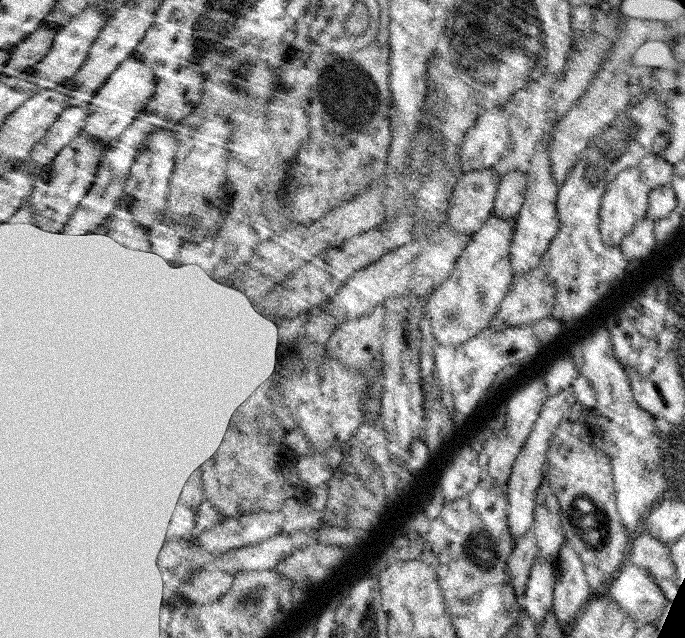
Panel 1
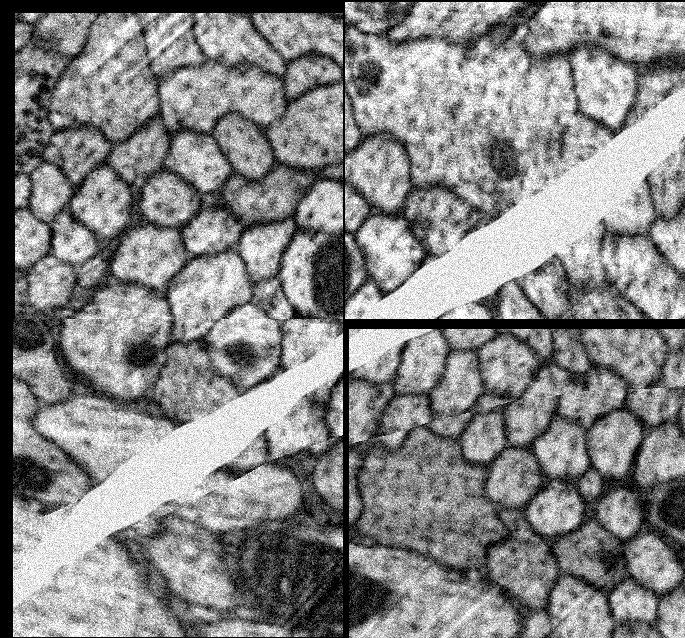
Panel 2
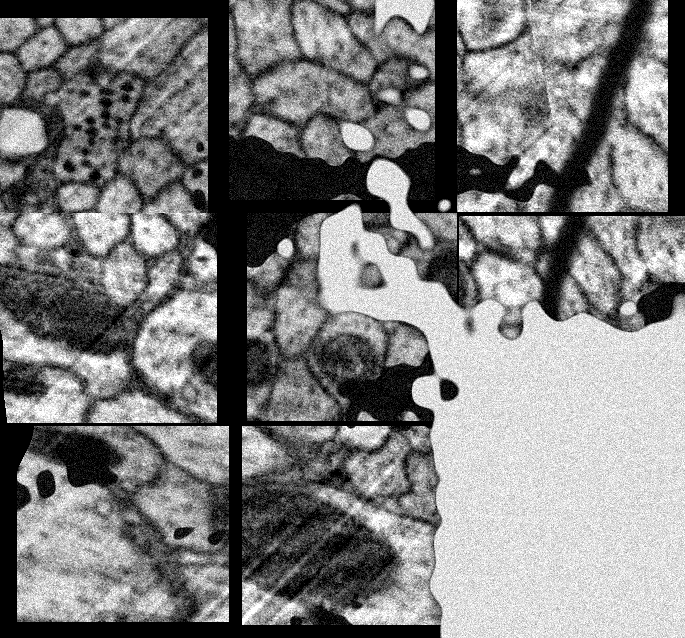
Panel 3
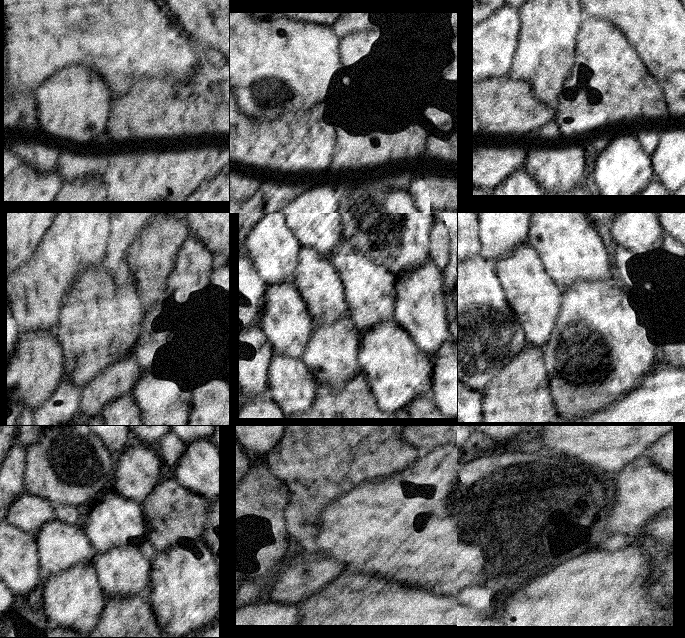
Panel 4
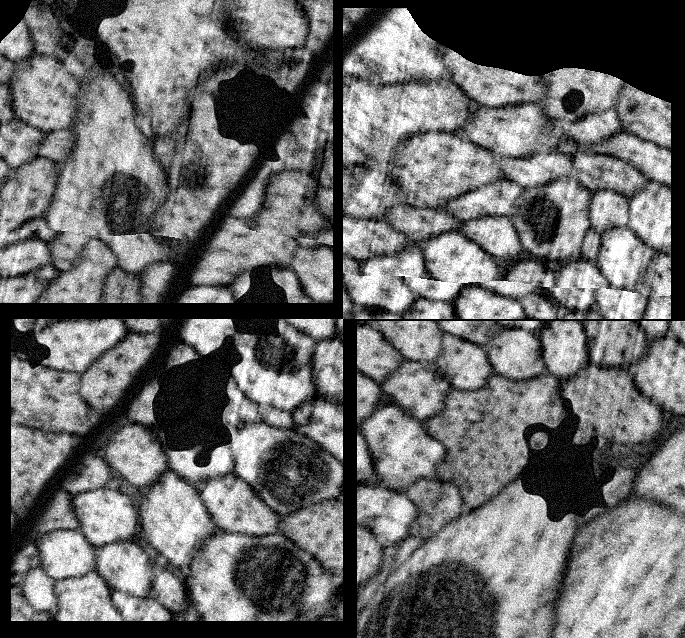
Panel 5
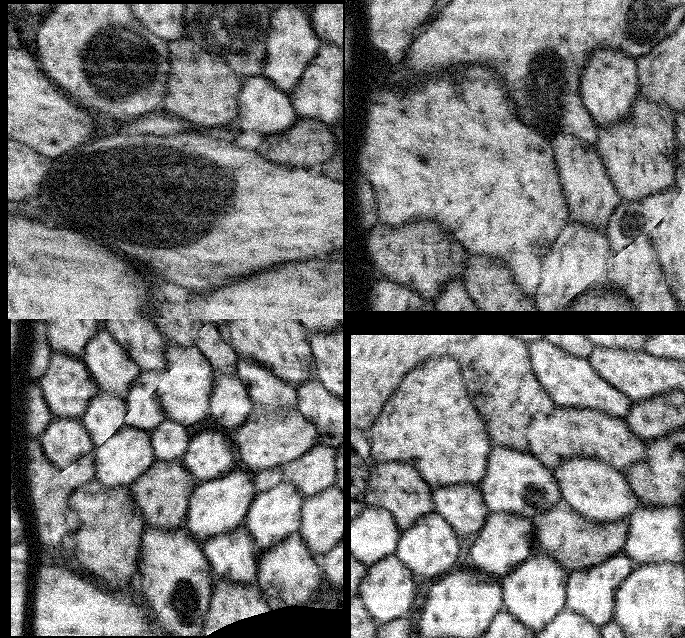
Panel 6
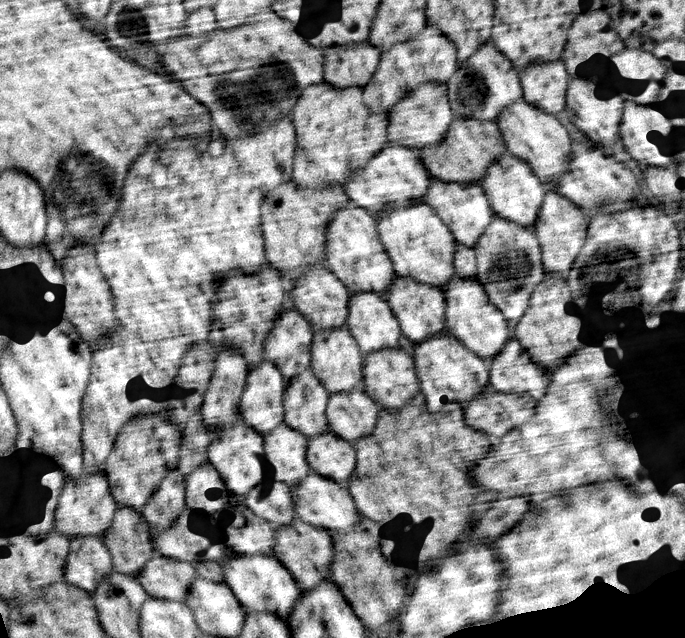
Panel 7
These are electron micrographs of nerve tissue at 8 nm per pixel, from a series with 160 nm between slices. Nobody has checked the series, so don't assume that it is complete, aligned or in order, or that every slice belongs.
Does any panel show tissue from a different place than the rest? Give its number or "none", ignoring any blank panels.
1

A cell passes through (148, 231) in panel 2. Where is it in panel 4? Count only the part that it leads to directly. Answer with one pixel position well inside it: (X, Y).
(569, 248)

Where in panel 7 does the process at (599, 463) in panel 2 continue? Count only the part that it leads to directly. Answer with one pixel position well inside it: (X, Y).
(237, 453)

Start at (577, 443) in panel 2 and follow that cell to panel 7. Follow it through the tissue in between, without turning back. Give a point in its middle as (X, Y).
(284, 450)

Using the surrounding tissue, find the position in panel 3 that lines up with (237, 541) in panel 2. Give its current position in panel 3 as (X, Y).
(257, 501)

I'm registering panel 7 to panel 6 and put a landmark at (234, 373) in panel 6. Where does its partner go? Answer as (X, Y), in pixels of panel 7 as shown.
(182, 450)

